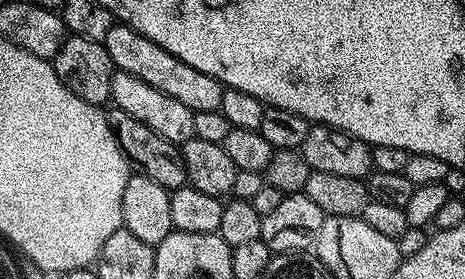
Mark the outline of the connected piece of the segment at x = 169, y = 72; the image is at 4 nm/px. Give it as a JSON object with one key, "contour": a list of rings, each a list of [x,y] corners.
{"contour":[[[116,22],[102,41],[104,49],[110,54],[113,69],[134,74],[134,78],[142,78],[154,90],[162,90],[162,94],[170,94],[170,98],[178,98],[178,102],[190,106],[192,112],[202,110],[220,110],[222,94],[225,87],[219,84],[210,74],[202,74],[202,70],[194,70],[194,66],[186,66],[182,58],[174,58],[170,50],[162,50],[158,42],[150,42],[142,34],[138,34],[130,26]]]}

